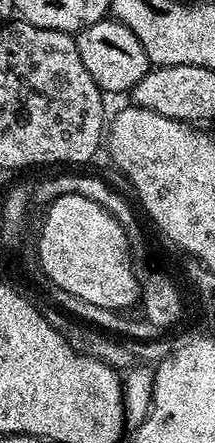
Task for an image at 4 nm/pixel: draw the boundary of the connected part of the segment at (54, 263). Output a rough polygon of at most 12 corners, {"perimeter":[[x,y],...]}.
{"perimeter":[[82,195],[45,208],[46,277],[87,305],[140,300],[135,255],[113,211]]}

